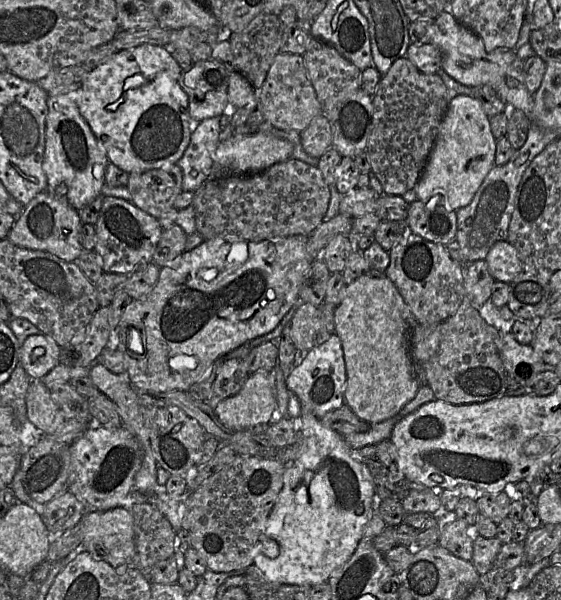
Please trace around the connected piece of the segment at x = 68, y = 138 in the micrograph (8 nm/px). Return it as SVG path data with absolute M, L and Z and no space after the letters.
M68 93L50 96L47 101L46 144L43 169L47 177L47 191L55 194L60 184L67 186L65 198L76 210L91 203L101 194L109 164L87 121L81 115L73 95Z

